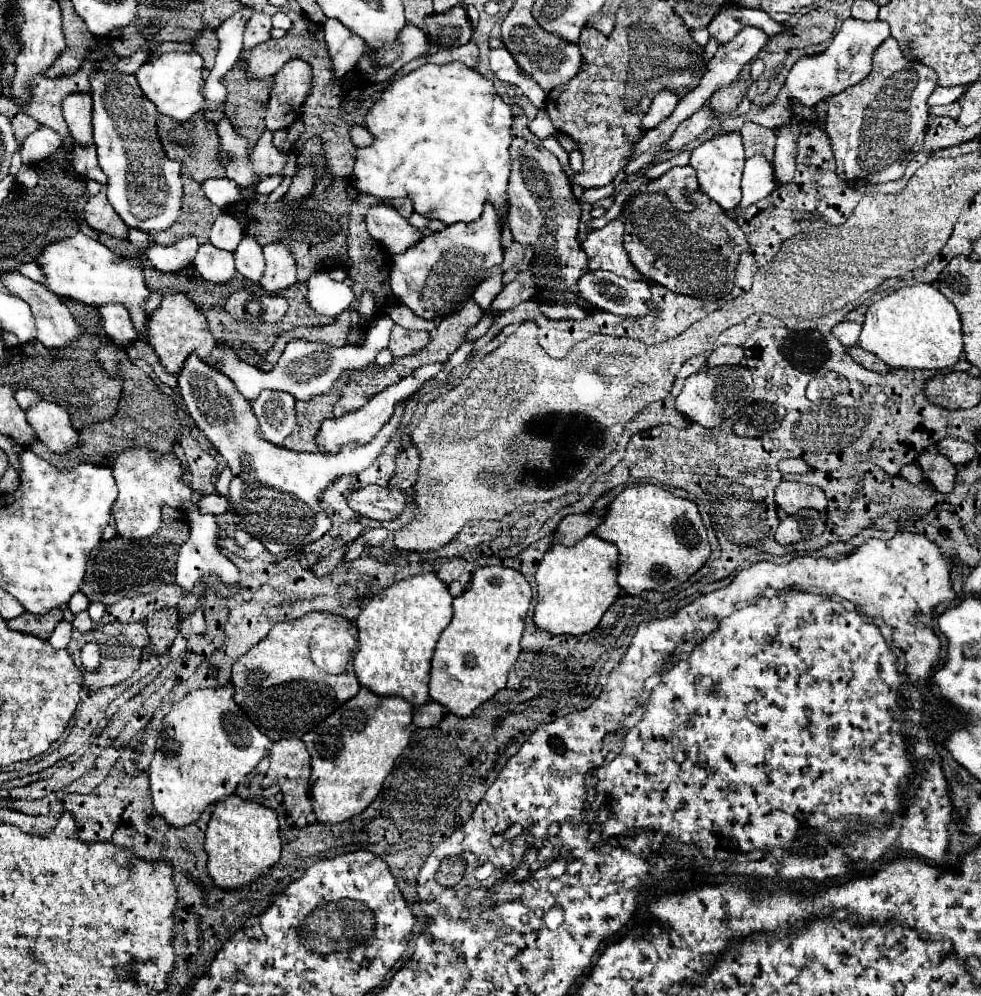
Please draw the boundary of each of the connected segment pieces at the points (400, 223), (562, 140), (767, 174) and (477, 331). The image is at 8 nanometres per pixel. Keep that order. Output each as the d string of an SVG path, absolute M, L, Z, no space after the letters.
M389 203L373 205L365 215L365 225L369 235L385 245L391 255L405 253L407 247L423 237L423 233L411 227L407 219L403 219Z
M553 135L555 139L557 139L557 143L567 151L567 153L571 153L571 151L581 151L581 143L577 141L577 139L573 139L573 137L567 137L567 135Z
M761 155L747 159L743 171L743 199L739 207L749 207L759 199L765 199L773 189L775 189L773 163L769 163Z
M485 315L485 319L481 319L467 335L465 335L465 341L475 341L475 339L479 339L479 337L483 337L485 333L487 333L487 329L491 327L491 323L495 321L495 317L487 317Z

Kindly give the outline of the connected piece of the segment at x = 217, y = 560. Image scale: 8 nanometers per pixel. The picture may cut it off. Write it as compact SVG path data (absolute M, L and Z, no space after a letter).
M192 505L187 510L190 536L189 540L181 545L179 557L177 557L177 573L175 573L175 583L183 587L185 591L193 591L193 587L201 581L203 575L215 573L219 575L225 583L237 583L239 581L239 569L219 551L217 539L219 539L219 527L215 523L213 515L201 515L199 509Z

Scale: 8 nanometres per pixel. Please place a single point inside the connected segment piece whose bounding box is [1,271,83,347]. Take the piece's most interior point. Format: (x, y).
(55, 325)

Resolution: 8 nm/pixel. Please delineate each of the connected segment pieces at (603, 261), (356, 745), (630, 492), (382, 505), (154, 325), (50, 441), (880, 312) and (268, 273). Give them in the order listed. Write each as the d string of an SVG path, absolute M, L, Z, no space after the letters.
M623 213L607 223L603 229L591 231L581 239L581 249L589 257L589 271L611 271L625 279L639 281L641 273L633 267L623 249Z
M361 687L361 691L359 691L353 699L349 699L347 703L343 703L333 715L329 715L329 717L325 719L325 725L329 725L329 727L325 727L323 733L309 731L309 733L303 735L303 743L307 745L307 749L309 749L309 753L311 753L311 759L313 759L313 761L311 761L311 801L313 801L313 811L315 811L315 815L317 815L317 821L321 821L321 823L343 823L343 821L359 815L359 813L377 797L377 793L381 791L383 781L385 781L385 777L391 773L395 759L401 755L401 751L405 749L405 745L409 743L409 737L411 737L411 729L409 729L409 727L413 725L413 705L411 705L409 701L401 699L401 697L395 697L395 695L391 695L391 697L377 697L377 695L371 693L369 689Z
M633 485L633 487L627 487L609 505L605 521L599 525L595 535L605 539L605 541L611 541L619 547L621 559L619 559L617 583L629 595L639 595L643 591L659 591L659 593L673 591L679 583L687 581L693 573L697 573L707 563L707 559L711 555L707 531L705 531L705 525L701 521L697 505L689 499L681 499L681 497L671 495L669 491L665 491L659 485Z
M367 485L349 493L347 505L361 517L389 521L405 509L405 495L399 489Z
M169 293L163 295L161 307L157 309L157 313L151 317L149 321L149 329L145 335L147 343L153 347L153 351L157 353L161 365L165 367L165 371L169 375L179 375L179 371L183 369L185 359L195 353L199 355L203 361L209 357L211 349L213 349L213 335L209 333L208 323L205 316L189 301L187 295L183 293Z
M35 403L27 409L27 419L35 435L55 453L67 453L77 445L79 433L71 427L69 413L57 403Z
M933 285L903 287L869 305L859 345L893 369L949 369L963 353L959 313Z
M281 243L267 245L263 249L263 255L265 255L267 267L265 267L263 277L259 279L259 285L267 293L279 293L279 291L295 285L297 267L295 267L295 259L289 253L287 245L281 245Z

